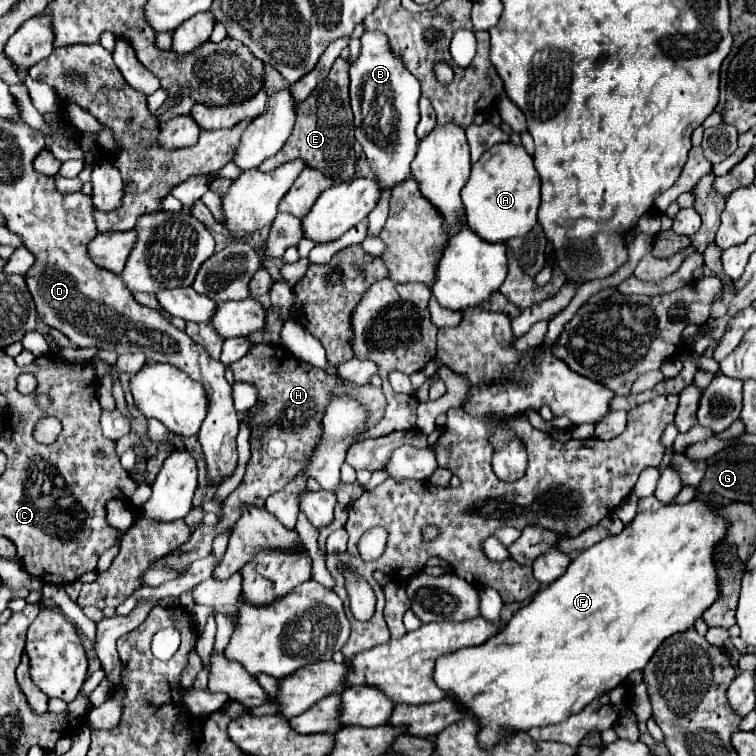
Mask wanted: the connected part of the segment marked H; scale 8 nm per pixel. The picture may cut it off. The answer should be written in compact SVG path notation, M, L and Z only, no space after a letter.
M257 344L253 350L233 362L229 366L233 370L235 382L247 382L257 388L257 412L251 416L251 420L243 414L243 422L251 428L251 460L247 464L245 478L241 486L229 494L221 504L221 514L217 520L217 526L211 528L211 536L221 534L223 530L229 530L237 522L241 514L243 504L255 504L263 508L265 498L285 488L311 460L311 454L315 452L317 444L321 442L323 434L323 414L329 404L329 398L335 394L347 394L355 398L361 406L365 406L369 418L367 428L371 428L385 412L385 396L381 388L375 388L371 384L367 386L353 386L353 384L337 384L331 376L327 376L323 370L297 360L287 348L277 344Z

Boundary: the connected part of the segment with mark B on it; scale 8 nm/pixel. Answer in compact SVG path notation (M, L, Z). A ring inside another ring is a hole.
M367 30L361 36L361 54L359 58L353 62L351 70L351 108L355 114L355 138L357 142L363 146L365 158L369 162L369 166L373 168L373 172L377 174L379 186L381 190L385 188L393 188L399 182L407 180L411 176L409 164L415 158L417 152L417 136L415 136L415 128L419 122L419 98L421 98L421 84L419 80L405 68L405 62L401 62L401 58L393 52L387 34L381 34L379 30ZM383 112L389 118L389 112L399 112L399 118L393 118L389 122L383 122Z

